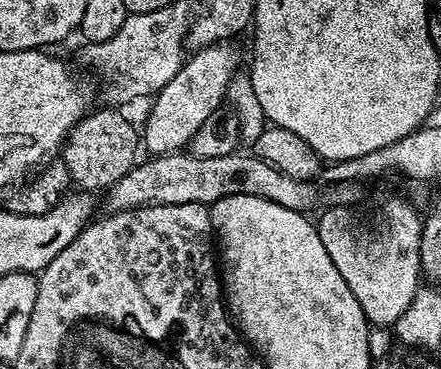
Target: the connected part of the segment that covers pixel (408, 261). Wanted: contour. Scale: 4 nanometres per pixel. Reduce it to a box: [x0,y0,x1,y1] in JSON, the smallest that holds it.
[315,197,424,326]

